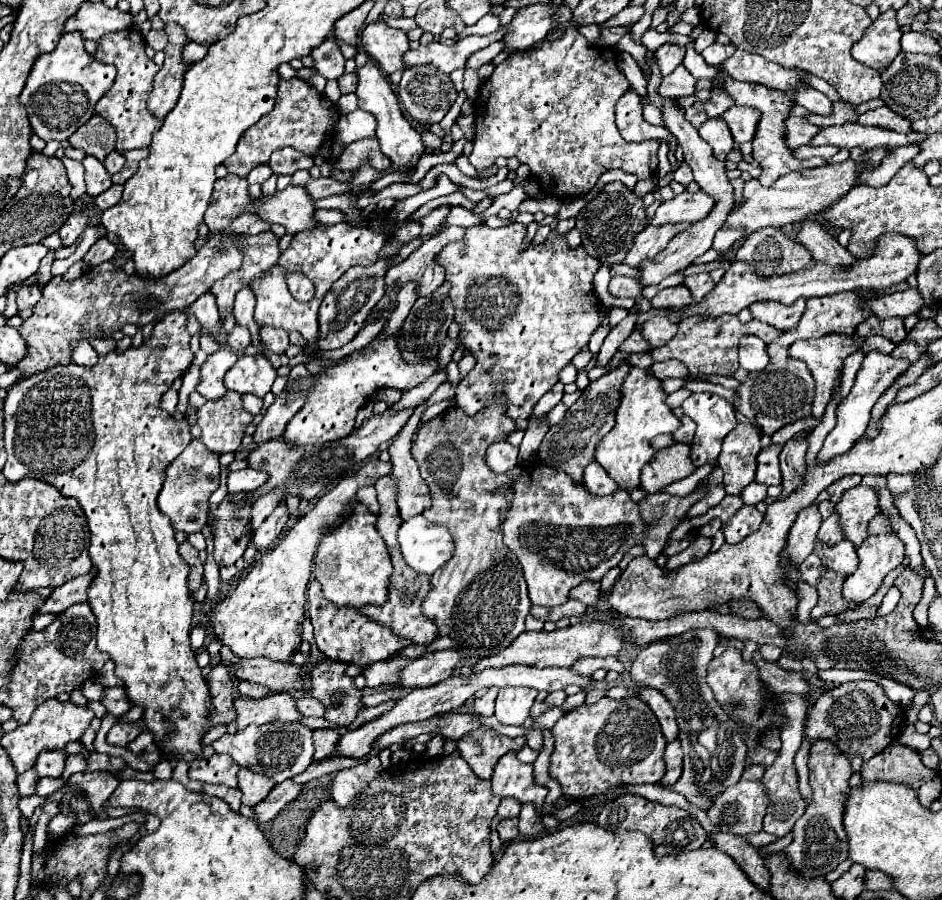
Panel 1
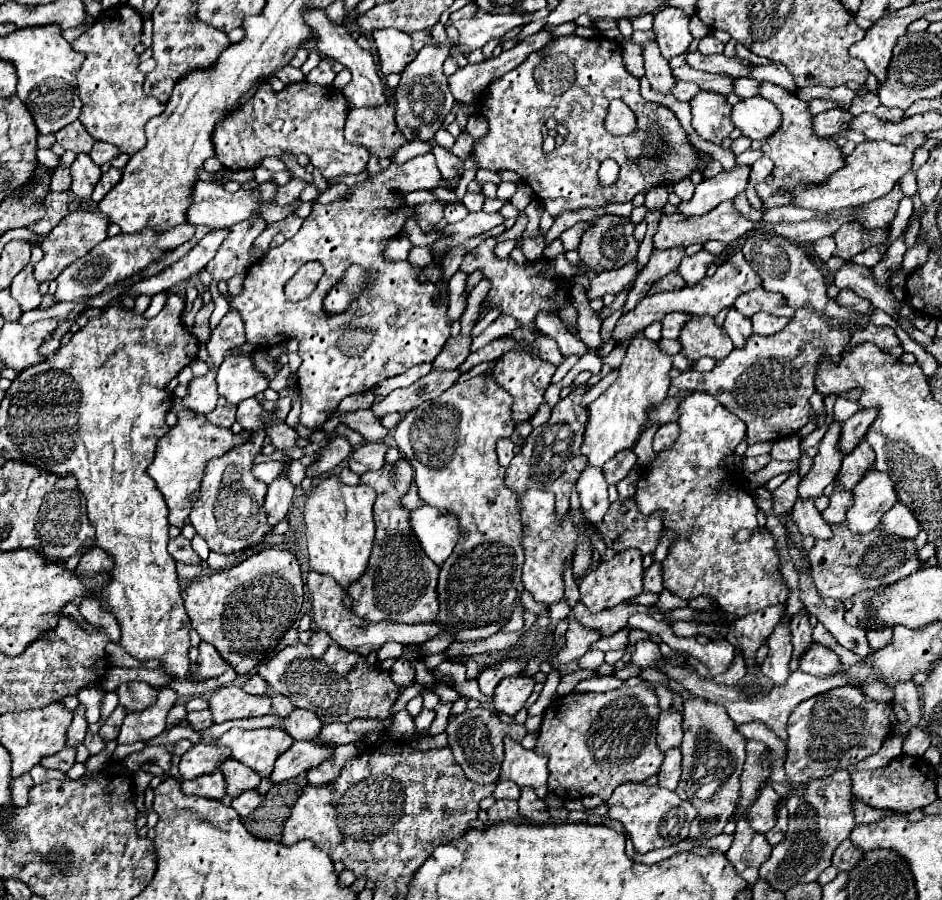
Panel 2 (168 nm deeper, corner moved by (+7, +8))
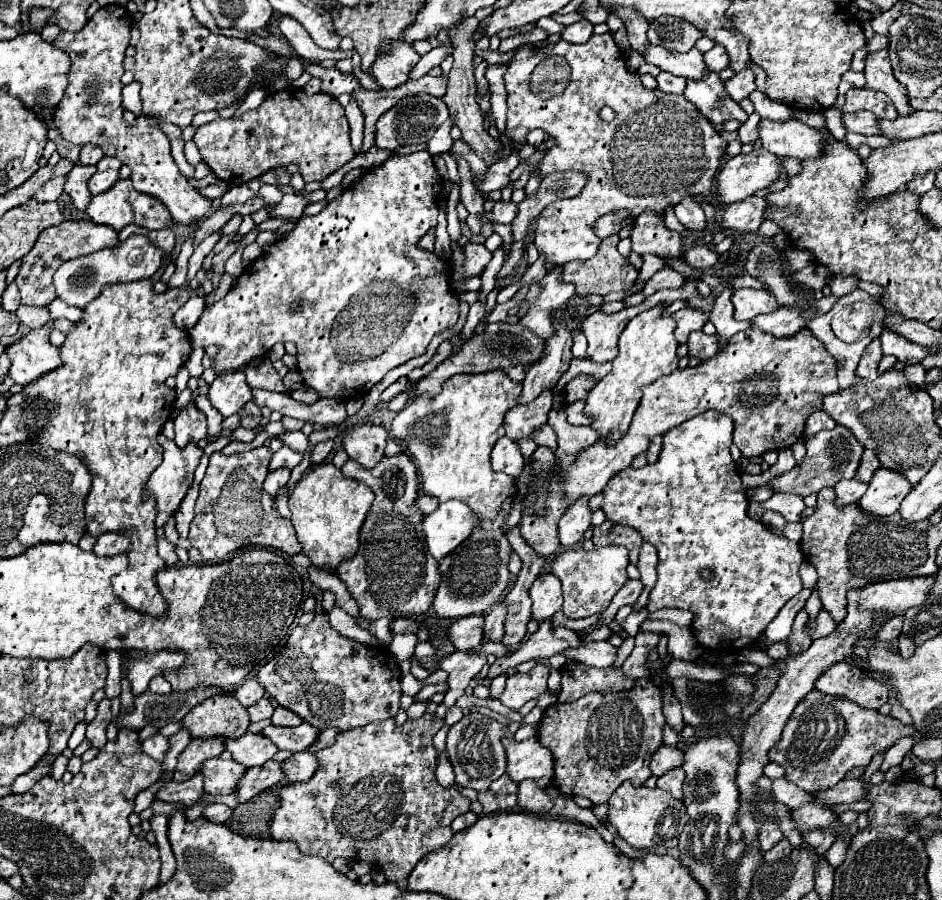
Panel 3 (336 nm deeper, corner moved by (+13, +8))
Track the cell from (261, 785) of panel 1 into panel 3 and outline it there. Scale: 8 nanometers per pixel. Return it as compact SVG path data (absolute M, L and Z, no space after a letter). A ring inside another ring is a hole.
M212 758L204 766L200 766L200 772L204 774L206 794L218 796L218 794L232 794L240 778L246 774L246 768L234 760Z

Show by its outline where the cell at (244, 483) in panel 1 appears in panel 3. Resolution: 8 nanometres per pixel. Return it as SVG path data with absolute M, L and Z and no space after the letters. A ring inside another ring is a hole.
M282 446L278 452L272 454L272 460L270 460L270 470L278 470L278 468L296 468L300 462L302 462L302 454L290 450L288 446Z

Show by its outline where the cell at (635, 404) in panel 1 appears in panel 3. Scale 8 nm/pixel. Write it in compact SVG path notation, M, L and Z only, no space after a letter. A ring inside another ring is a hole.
M662 308L646 310L638 316L634 316L624 332L620 334L618 342L618 356L612 360L612 372L606 374L588 394L584 414L592 420L590 428L598 432L598 436L612 446L618 442L624 432L630 426L630 420L634 416L634 410L638 408L642 388L652 384L664 374L672 374L678 368L678 356L676 356L676 338L674 338L674 320L662 318Z

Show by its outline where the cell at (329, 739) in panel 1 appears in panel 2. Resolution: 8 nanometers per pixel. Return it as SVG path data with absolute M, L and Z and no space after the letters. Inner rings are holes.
M296 708L284 718L280 728L284 728L284 732L288 732L294 740L312 740L320 732L320 726L322 722L316 718L316 714Z

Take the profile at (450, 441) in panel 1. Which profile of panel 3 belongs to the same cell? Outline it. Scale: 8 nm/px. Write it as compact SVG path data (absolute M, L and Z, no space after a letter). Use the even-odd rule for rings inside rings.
M502 370L458 374L446 380L446 386L434 398L428 394L412 398L392 420L390 436L404 446L404 452L418 466L422 492L440 502L460 500L478 514L478 524L466 542L440 562L442 580L434 598L434 610L444 620L488 614L508 590L508 562L514 550L504 534L504 524L518 492L514 478L492 472L490 450L504 436L504 414L520 392L522 384L510 380Z

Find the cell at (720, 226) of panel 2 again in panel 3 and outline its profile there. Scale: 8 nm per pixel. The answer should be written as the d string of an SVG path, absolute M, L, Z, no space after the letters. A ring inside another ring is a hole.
M750 196L746 200L734 202L722 210L720 228L730 234L756 232L760 222L766 220L764 208L766 208L766 202L764 198L758 198L758 196Z

